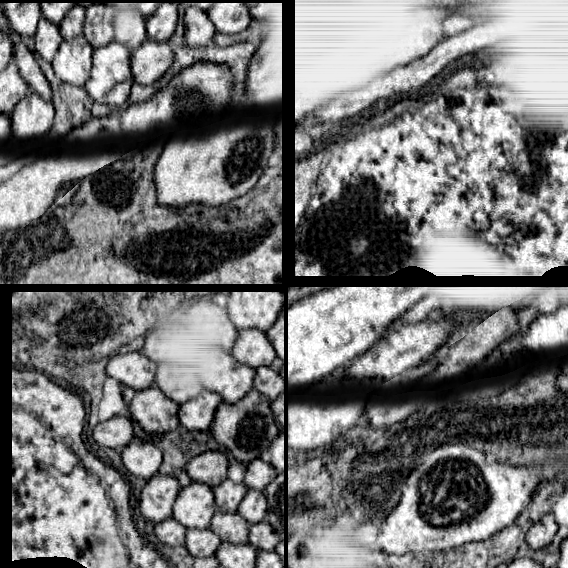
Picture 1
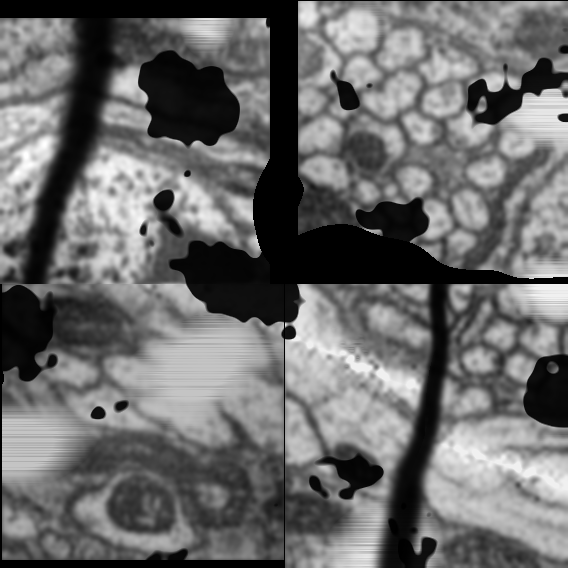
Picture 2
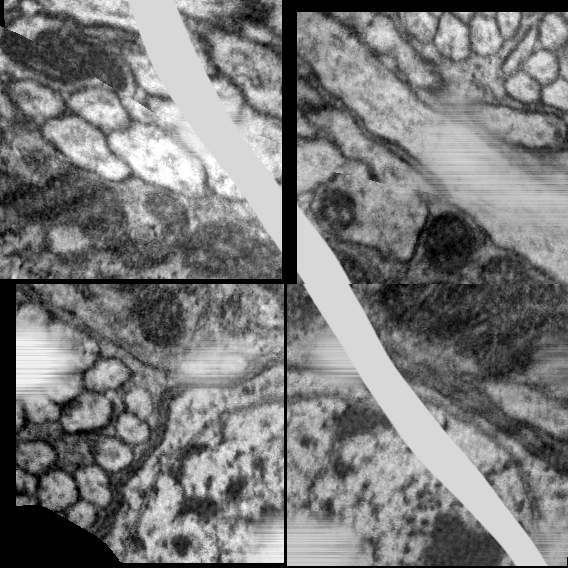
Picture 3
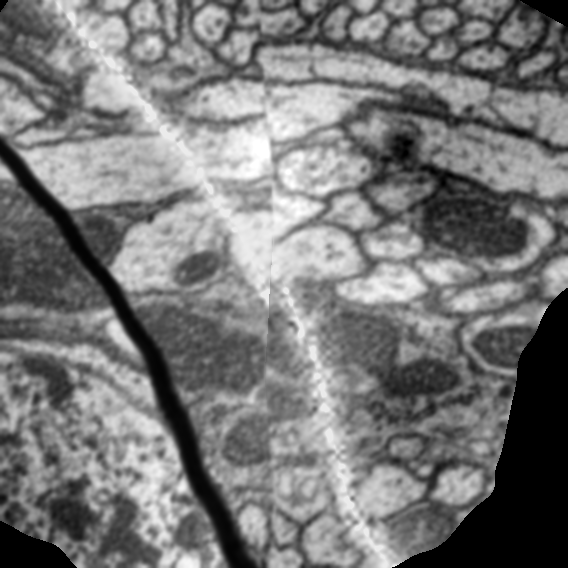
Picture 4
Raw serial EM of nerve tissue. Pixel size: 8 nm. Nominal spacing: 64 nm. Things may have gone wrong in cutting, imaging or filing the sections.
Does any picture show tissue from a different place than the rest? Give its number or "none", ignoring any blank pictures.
none

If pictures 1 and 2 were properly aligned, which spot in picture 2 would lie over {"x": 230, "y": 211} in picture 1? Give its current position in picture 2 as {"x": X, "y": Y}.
{"x": 378, "y": 504}

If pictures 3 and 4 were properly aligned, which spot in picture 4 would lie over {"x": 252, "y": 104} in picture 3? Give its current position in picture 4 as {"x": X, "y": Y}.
{"x": 332, "y": 196}

